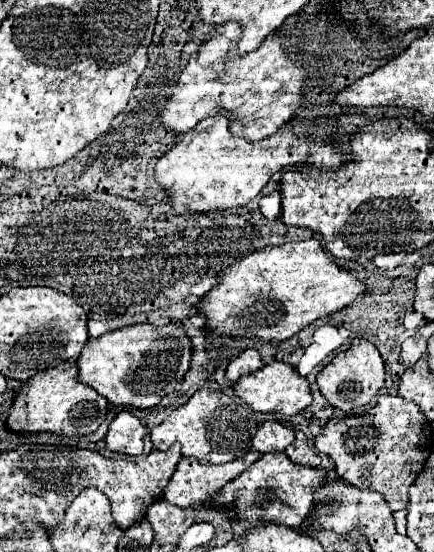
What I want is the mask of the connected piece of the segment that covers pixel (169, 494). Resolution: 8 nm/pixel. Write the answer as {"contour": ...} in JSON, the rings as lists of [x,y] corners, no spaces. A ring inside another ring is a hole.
{"contour":[[[249,452],[245,458],[219,466],[203,466],[195,458],[181,458],[173,478],[163,490],[163,496],[167,502],[181,508],[205,502],[213,492],[221,490],[227,482],[247,470],[259,456],[259,452]]]}

